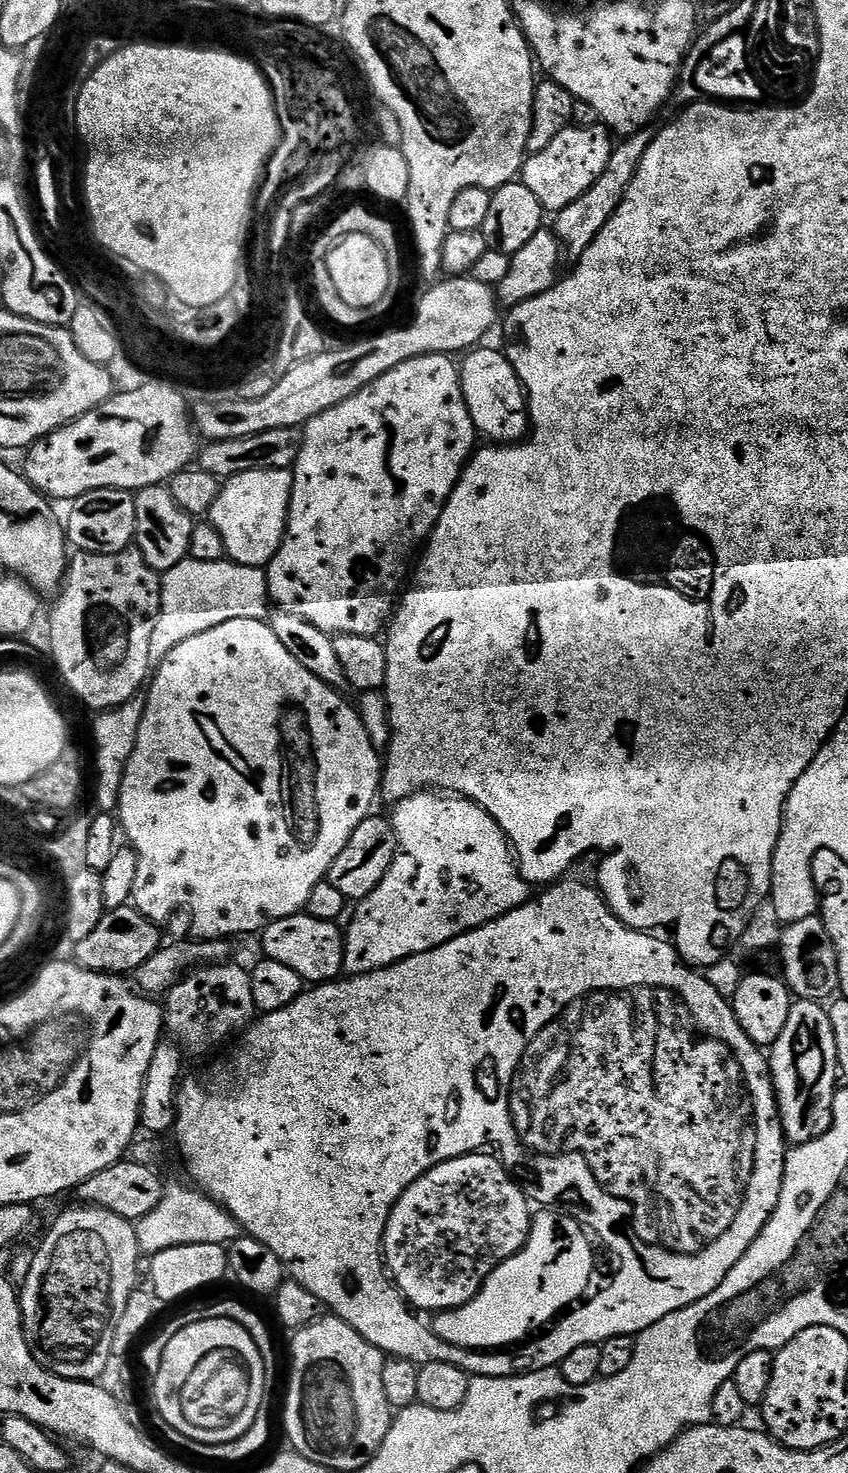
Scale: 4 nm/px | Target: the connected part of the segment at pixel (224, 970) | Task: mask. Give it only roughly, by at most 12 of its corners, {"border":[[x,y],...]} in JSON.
{"border":[[247,967],[194,968],[166,997],[166,1032],[204,1056],[257,1010]]}

